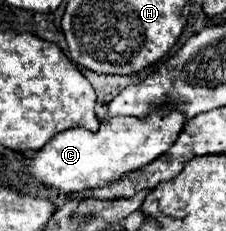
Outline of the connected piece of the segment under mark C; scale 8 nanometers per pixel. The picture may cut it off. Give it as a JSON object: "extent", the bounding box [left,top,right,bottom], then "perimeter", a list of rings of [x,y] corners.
{"extent":[19,110,185,194],"perimeter":[[[155,110],[143,120],[117,116],[109,122],[101,122],[99,132],[95,134],[89,134],[85,128],[65,130],[53,136],[53,140],[49,140],[49,144],[45,144],[41,152],[31,156],[31,162],[23,168],[19,176],[33,178],[41,186],[65,194],[103,188],[113,184],[113,180],[119,180],[123,174],[143,168],[161,154],[165,154],[177,140],[183,126],[185,126],[185,116],[181,116],[181,112]]]}

